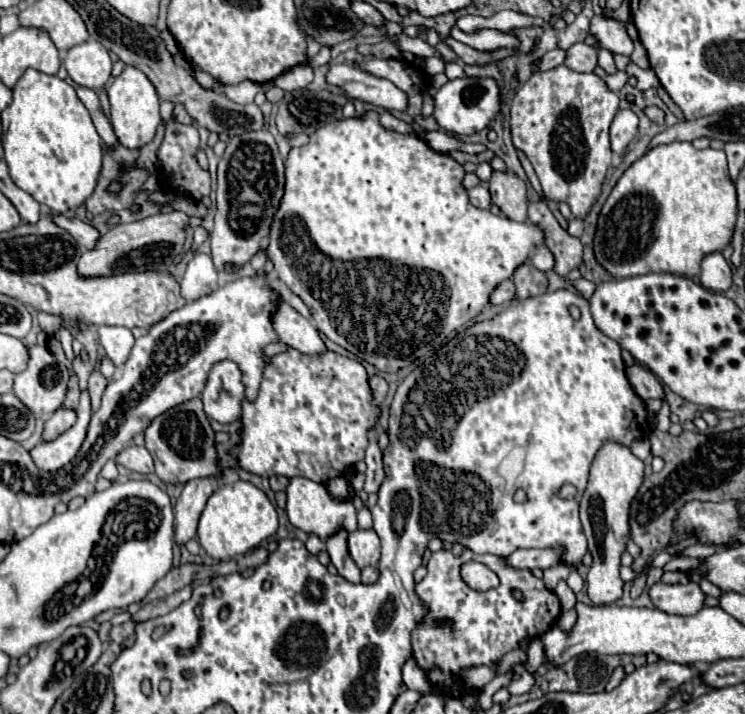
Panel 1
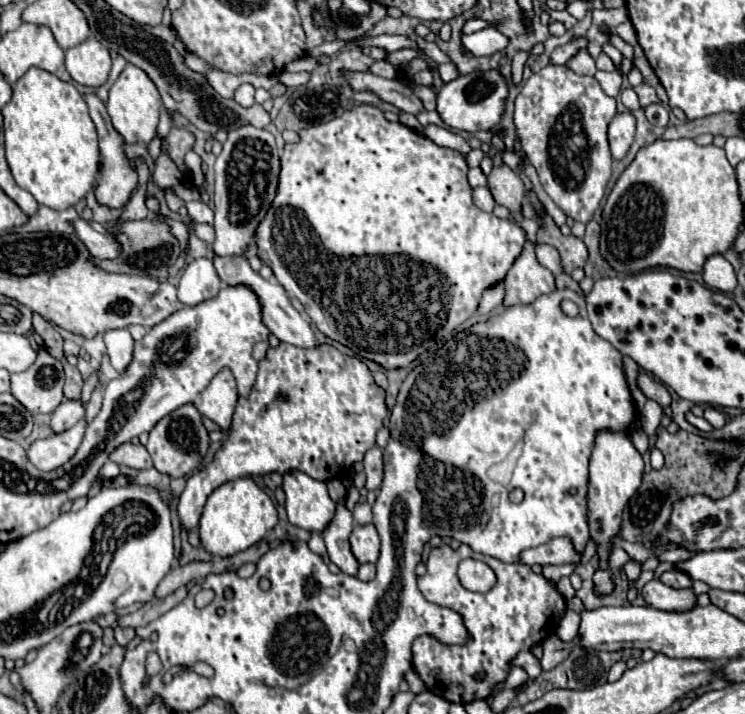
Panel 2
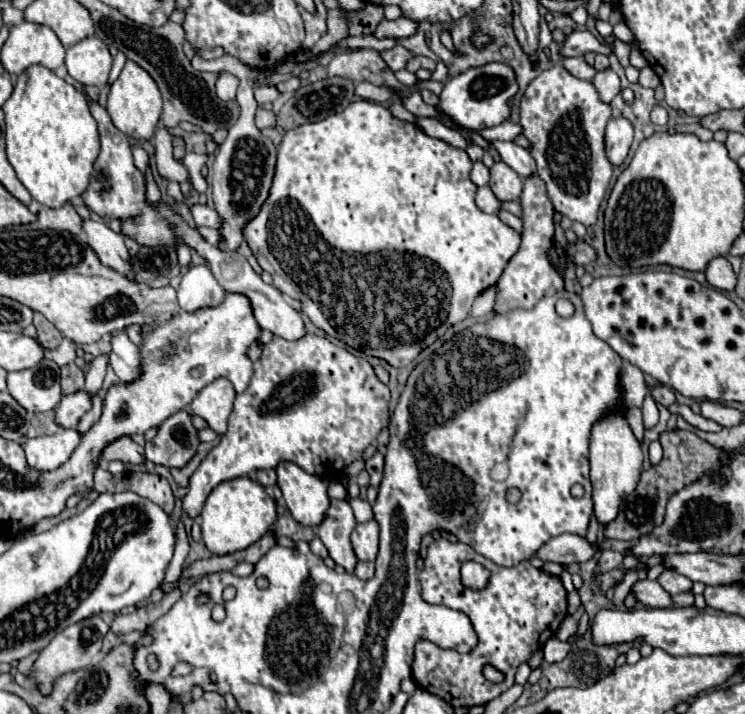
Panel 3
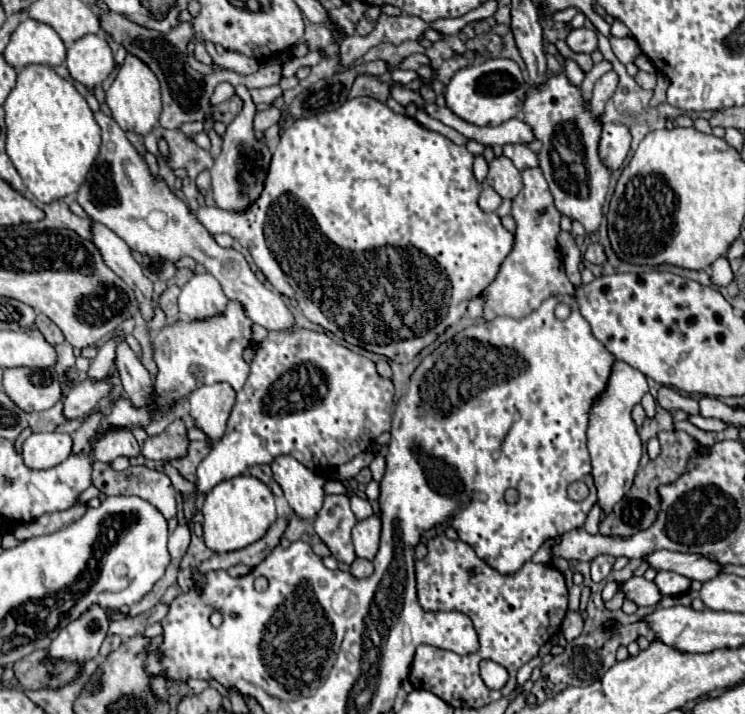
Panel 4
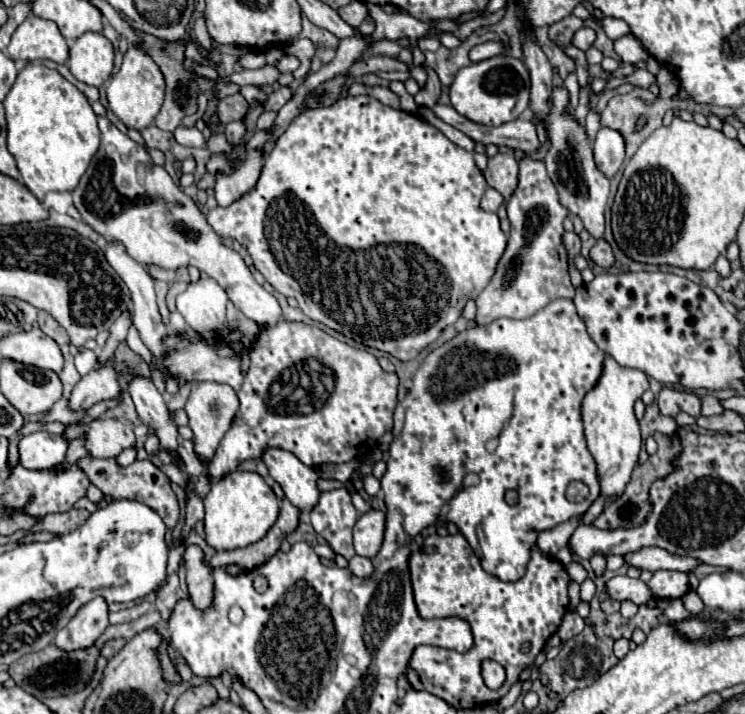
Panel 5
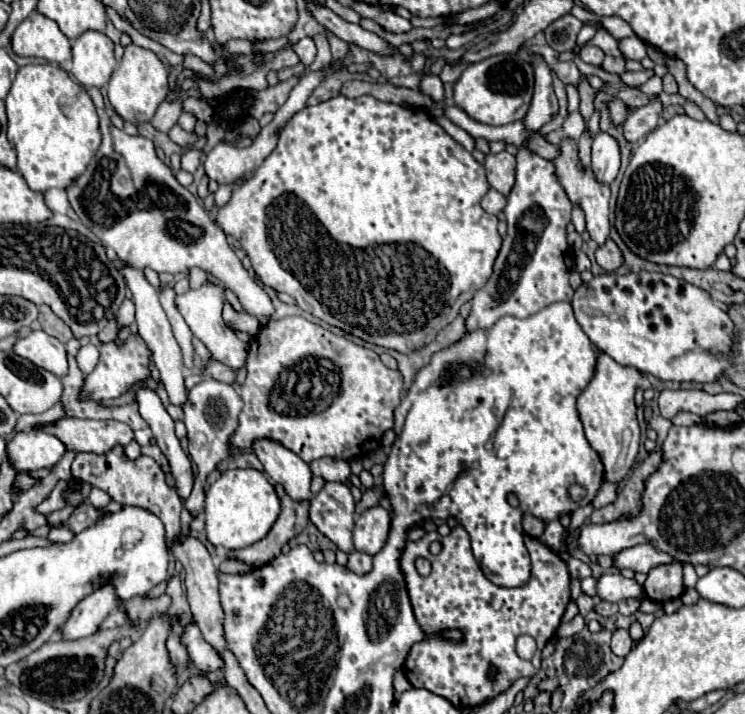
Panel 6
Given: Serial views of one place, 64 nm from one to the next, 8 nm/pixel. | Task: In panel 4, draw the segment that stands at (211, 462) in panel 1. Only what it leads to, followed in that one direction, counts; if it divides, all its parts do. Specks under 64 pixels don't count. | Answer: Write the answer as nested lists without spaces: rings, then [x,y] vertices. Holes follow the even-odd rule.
[[[174,420],[162,434],[146,438],[142,454],[150,460],[174,460],[186,454],[188,438],[182,420]]]

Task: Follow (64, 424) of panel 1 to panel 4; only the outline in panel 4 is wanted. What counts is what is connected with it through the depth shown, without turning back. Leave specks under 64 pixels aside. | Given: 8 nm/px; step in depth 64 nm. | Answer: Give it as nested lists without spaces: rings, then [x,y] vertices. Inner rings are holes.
[[[84,378],[84,380],[80,380],[66,394],[64,416],[70,418],[70,420],[74,420],[78,416],[84,416],[84,414],[92,412],[102,398],[110,396],[110,392],[112,392],[110,378],[104,378],[104,380]]]

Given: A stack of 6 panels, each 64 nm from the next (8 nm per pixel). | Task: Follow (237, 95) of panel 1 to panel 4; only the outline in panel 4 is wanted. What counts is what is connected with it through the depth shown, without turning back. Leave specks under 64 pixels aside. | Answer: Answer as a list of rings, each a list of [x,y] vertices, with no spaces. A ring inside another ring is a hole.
[[[205,42],[205,47],[214,63],[222,69],[238,72],[240,74],[251,74],[259,69],[260,62],[236,52],[224,52],[217,54],[215,45],[212,42]],[[236,86],[236,94],[244,100],[242,112],[236,116],[236,120],[226,128],[224,134],[224,146],[220,158],[214,160],[214,166],[210,168],[212,172],[212,190],[214,190],[214,200],[218,208],[224,210],[244,210],[248,204],[252,204],[262,188],[264,188],[264,178],[268,172],[270,164],[270,150],[266,144],[262,144],[252,130],[252,120],[254,120],[254,102],[248,94],[246,86]]]

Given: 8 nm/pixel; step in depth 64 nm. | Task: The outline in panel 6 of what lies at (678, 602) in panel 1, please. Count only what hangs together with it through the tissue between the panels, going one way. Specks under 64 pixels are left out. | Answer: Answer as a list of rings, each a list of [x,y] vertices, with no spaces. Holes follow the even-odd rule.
[[[602,574],[596,580],[596,596],[608,602],[620,602],[624,598],[644,598],[644,590],[636,580],[628,580],[622,574]]]

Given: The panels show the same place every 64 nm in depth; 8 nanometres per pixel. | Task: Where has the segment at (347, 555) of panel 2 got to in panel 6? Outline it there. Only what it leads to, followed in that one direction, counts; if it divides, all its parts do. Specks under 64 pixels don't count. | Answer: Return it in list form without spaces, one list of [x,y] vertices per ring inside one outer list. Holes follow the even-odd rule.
[[[326,482],[324,488],[312,498],[310,520],[340,550],[346,554],[352,552],[354,498],[348,486],[342,482]]]

